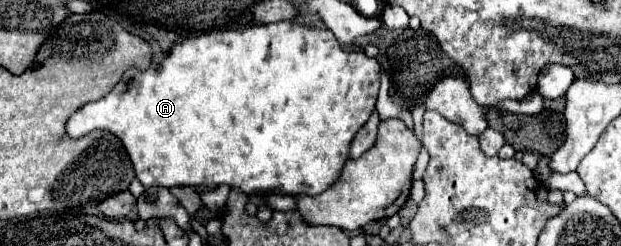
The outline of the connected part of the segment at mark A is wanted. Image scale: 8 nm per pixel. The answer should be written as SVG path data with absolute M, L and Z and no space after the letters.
M279 21L271 25L253 25L245 29L227 29L227 31L215 31L215 33L205 33L199 37L183 39L171 49L171 53L161 61L161 65L155 63L155 67L147 71L129 69L123 75L121 83L107 97L87 103L83 109L71 115L67 123L67 135L83 137L93 129L113 131L123 141L133 161L137 179L145 187L183 187L183 185L217 187L225 183L229 187L241 187L241 191L247 195L267 193L267 191L295 195L295 197L297 195L319 195L339 181L341 169L345 161L349 159L351 139L375 111L379 85L381 85L381 63L375 57L367 57L363 51L341 49L331 31L311 31L311 27L303 27L291 21Z

